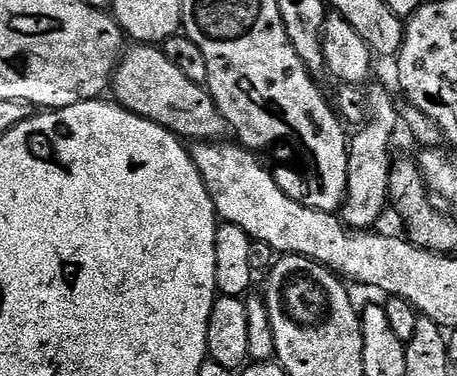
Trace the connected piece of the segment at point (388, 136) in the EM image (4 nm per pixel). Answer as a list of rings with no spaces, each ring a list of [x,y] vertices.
[[[386,89],[369,90],[370,115],[358,133],[349,138],[350,159],[348,161],[348,187],[346,200],[342,202],[340,220],[350,229],[369,230],[382,217],[390,201],[390,144],[394,141],[394,124],[400,121],[400,109],[390,98]]]

